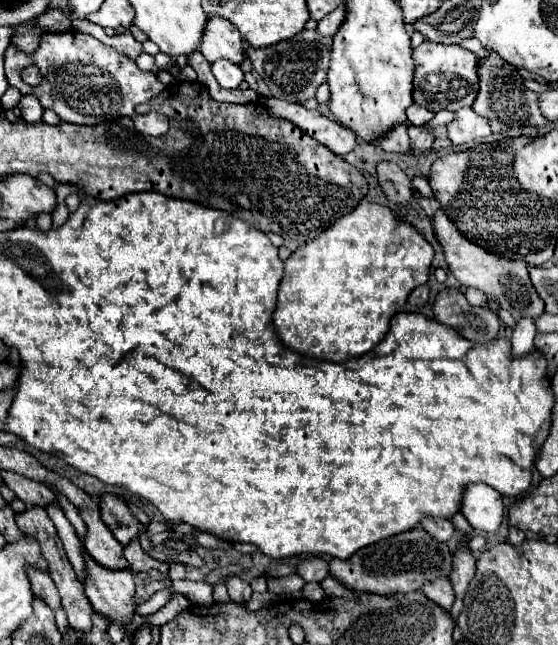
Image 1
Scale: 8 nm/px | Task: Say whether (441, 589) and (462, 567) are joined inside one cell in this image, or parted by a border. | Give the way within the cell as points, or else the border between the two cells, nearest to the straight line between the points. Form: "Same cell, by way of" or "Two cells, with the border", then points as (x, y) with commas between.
Two cells, with the border (448, 613), (450, 612), (451, 606), (454, 602), (453, 587), (451, 581), (449, 580), (449, 577)

